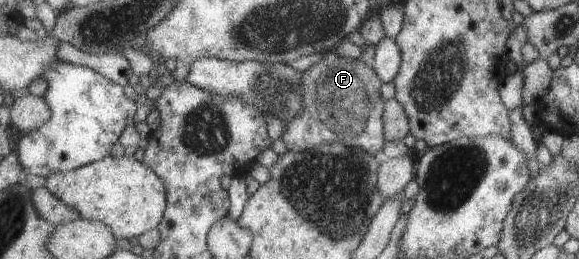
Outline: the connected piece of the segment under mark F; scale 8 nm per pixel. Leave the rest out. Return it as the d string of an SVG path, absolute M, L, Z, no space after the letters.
M336 52L310 53L288 62L291 69L303 72L302 89L304 108L298 117L286 125L282 140L290 151L316 150L320 144L340 142L366 153L382 155L384 135L384 110L382 95L384 83L373 65L345 58Z

